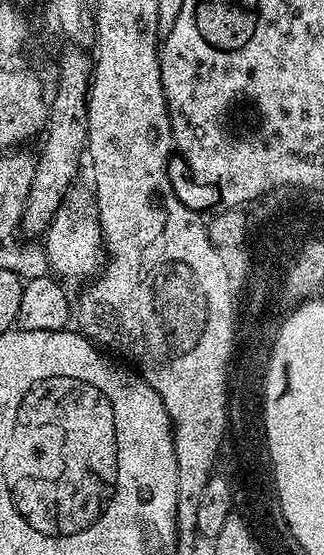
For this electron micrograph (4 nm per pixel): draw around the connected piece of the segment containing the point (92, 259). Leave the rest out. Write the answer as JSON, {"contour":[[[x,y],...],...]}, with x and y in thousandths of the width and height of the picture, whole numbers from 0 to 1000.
{"contour":[[[228,339],[207,348],[191,373],[136,416],[136,449],[154,470],[154,486],[182,503],[265,512],[312,488],[321,477],[315,413],[302,402],[302,373],[275,341]]]}

